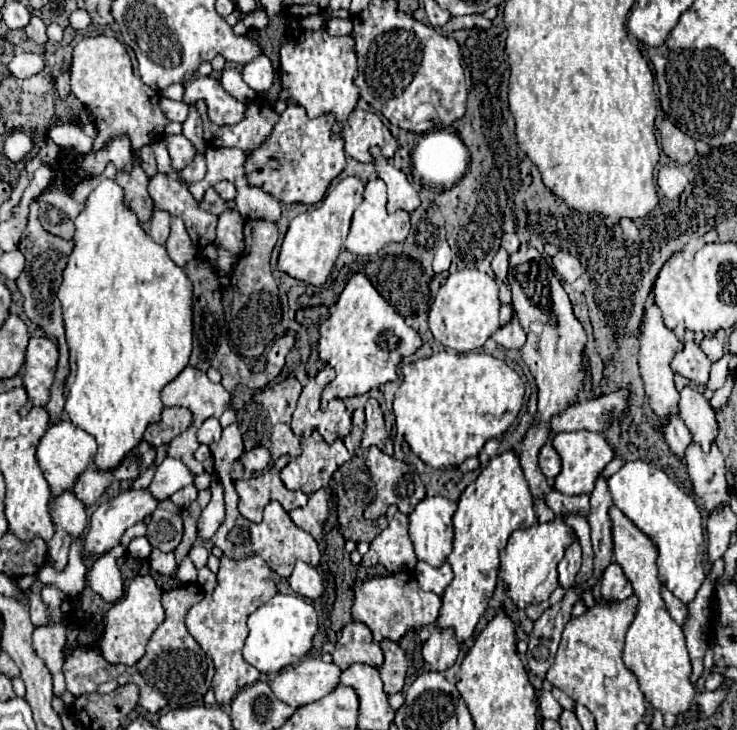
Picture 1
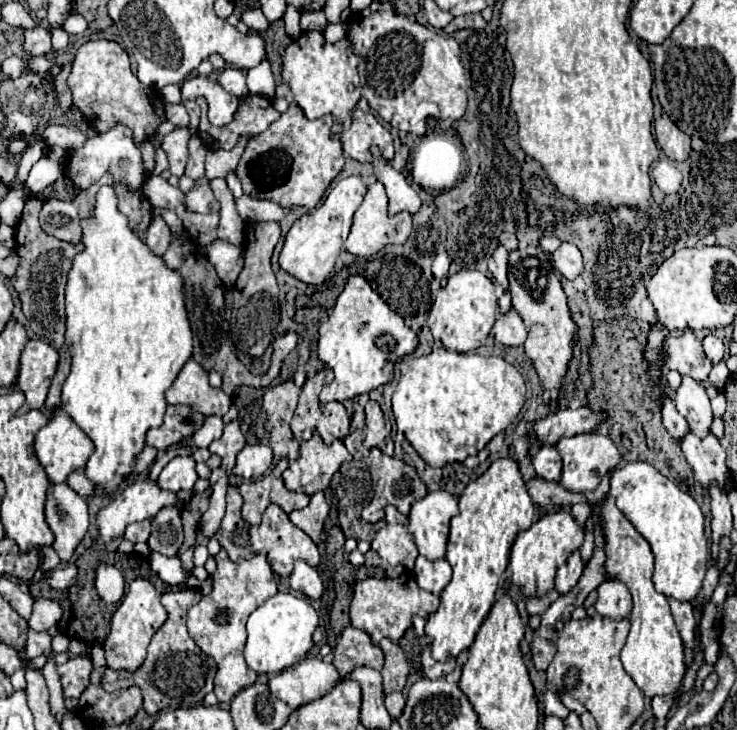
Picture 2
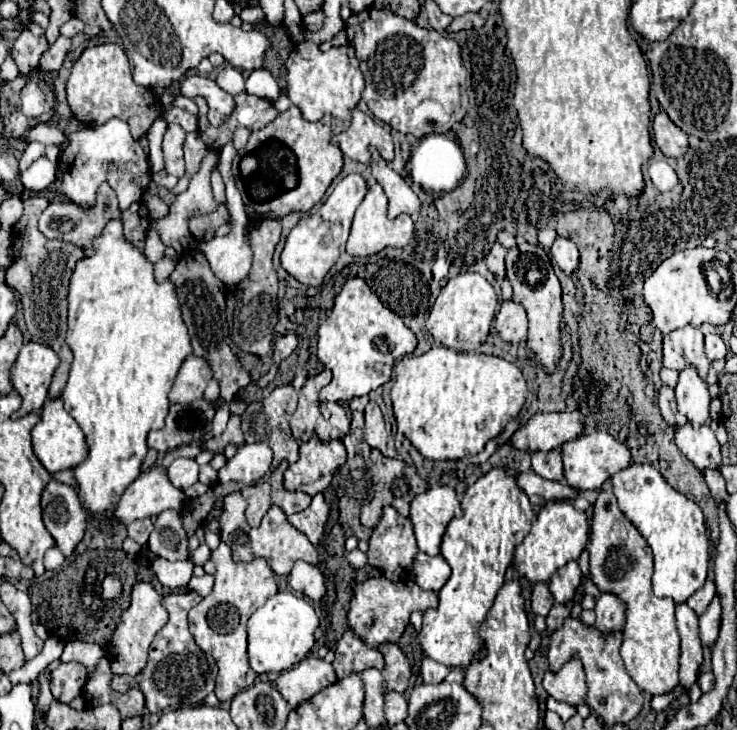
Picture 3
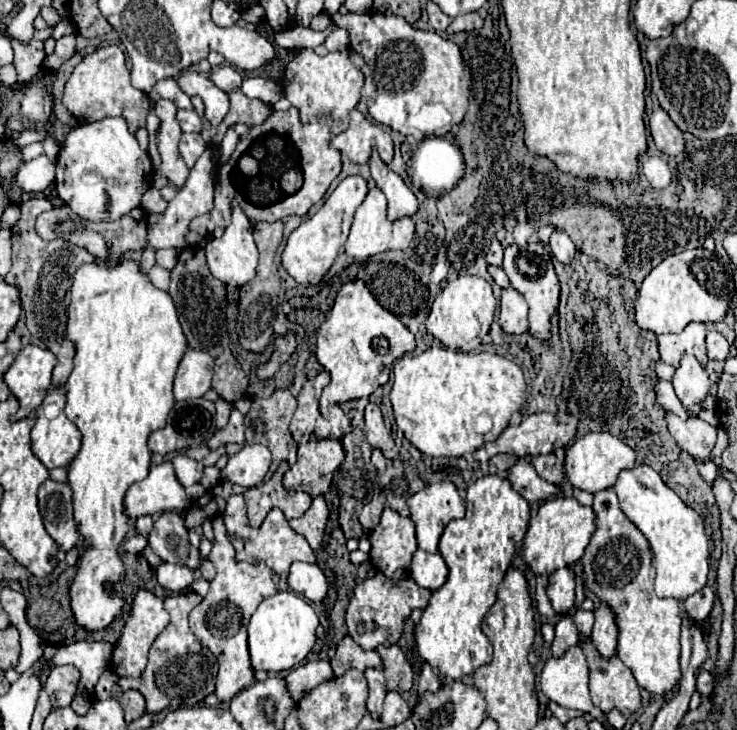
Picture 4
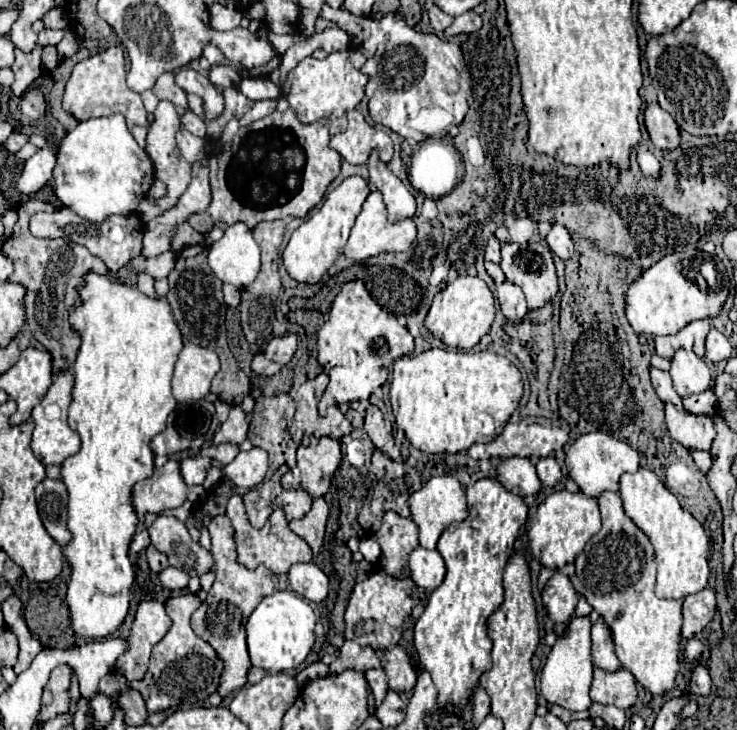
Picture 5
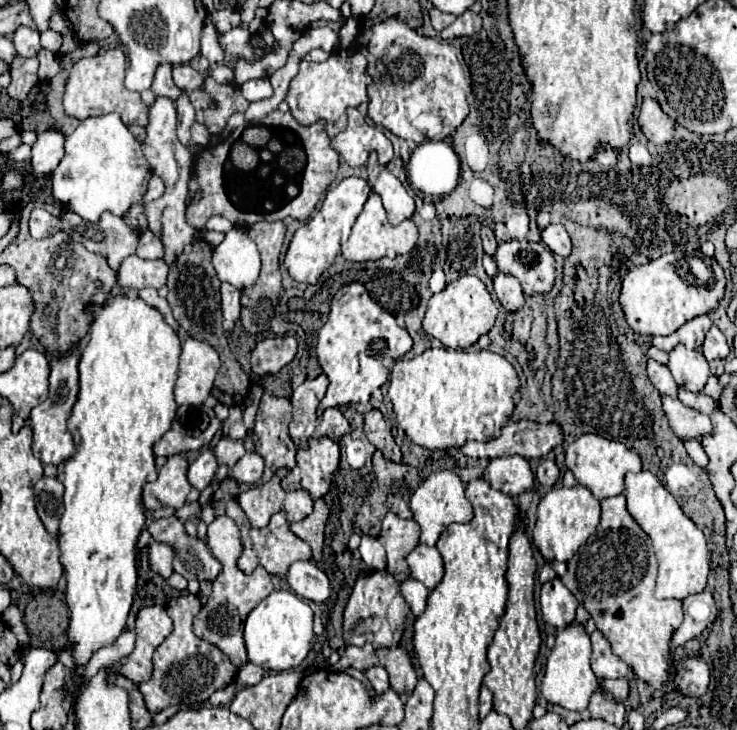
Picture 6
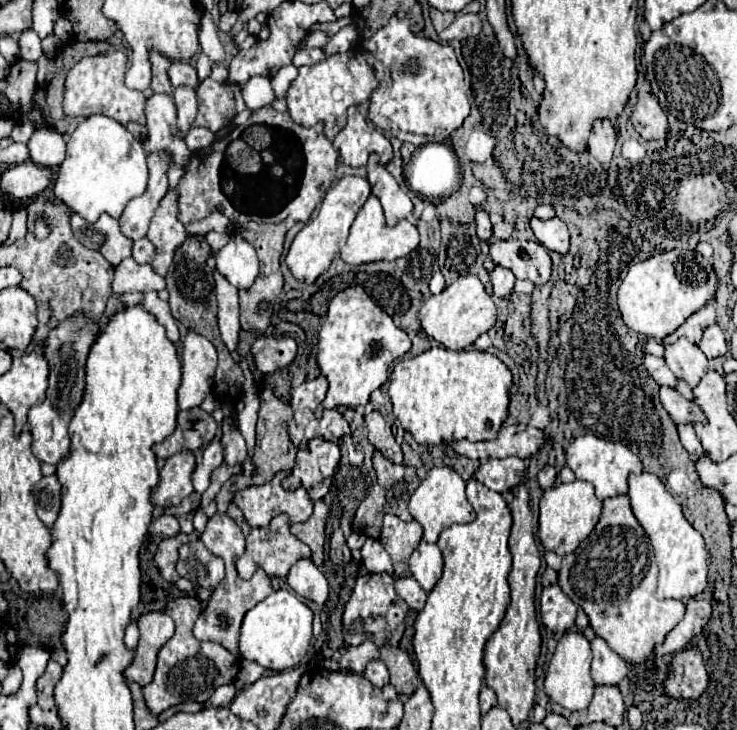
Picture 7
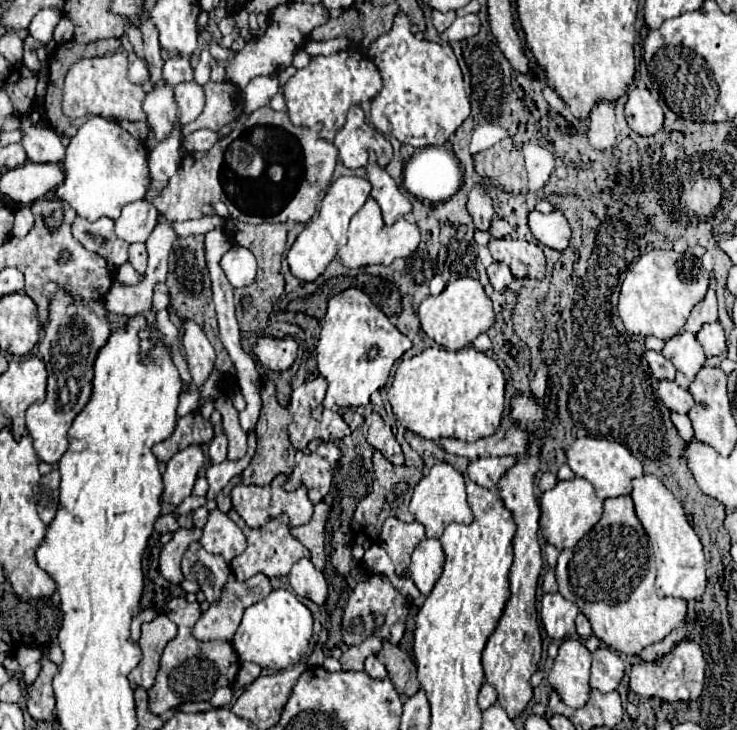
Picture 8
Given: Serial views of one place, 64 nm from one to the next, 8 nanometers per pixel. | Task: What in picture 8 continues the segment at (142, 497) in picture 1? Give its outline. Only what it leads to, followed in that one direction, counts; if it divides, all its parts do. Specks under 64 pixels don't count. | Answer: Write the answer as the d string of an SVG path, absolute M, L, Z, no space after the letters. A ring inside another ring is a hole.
M192 444L170 458L164 472L164 494L162 500L178 506L186 496L190 496L196 476L206 464L206 454L202 444Z

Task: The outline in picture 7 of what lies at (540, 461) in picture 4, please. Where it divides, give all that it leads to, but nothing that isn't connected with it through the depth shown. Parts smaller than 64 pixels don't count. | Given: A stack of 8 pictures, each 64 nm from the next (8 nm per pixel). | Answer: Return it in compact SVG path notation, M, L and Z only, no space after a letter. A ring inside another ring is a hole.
M546 466L546 468L542 468L540 470L540 474L538 474L538 484L540 484L540 488L542 490L548 490L548 488L552 488L554 484L556 484L556 470L552 468L552 466Z

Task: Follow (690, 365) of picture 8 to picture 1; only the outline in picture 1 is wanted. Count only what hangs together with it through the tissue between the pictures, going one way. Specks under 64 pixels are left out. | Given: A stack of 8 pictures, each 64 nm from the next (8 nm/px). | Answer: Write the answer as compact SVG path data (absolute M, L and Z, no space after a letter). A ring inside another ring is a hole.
M692 382L680 390L678 416L692 432L692 440L696 440L702 446L702 450L708 452L710 444L716 440L718 424L710 402L704 398L702 392L696 390L696 384Z

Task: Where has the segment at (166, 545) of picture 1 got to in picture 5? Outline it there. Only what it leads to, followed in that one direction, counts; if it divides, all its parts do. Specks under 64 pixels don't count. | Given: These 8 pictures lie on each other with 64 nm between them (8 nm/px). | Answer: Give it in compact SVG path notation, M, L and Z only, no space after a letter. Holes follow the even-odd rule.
M160 516L152 526L148 528L152 544L168 554L170 566L180 568L188 572L188 576L202 576L210 570L214 570L214 558L212 554L200 546L200 542L194 542L184 526L174 516Z

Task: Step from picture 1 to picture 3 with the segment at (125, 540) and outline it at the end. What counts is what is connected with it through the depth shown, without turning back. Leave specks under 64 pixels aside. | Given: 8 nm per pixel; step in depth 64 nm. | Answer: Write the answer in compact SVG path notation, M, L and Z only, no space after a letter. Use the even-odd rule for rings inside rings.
M150 518L135 520L127 527L128 537L144 546L149 538L149 535L154 529L153 522Z

